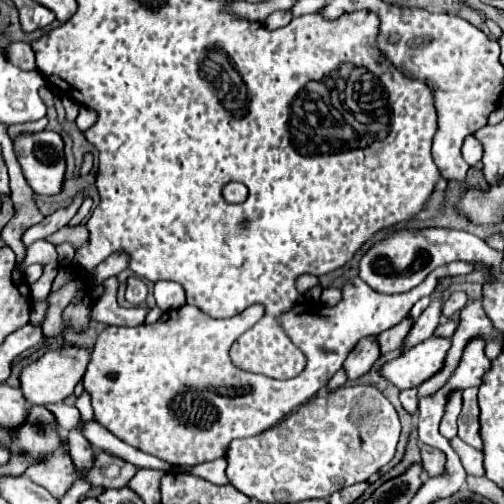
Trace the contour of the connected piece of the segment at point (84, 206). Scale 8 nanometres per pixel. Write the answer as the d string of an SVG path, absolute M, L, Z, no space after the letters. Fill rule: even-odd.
M91 198L84 199L77 214L73 217L73 219L71 219L71 223L69 223L69 227L75 227L75 225L79 225L79 223L83 223L83 220L89 214L92 205L93 205L93 201Z

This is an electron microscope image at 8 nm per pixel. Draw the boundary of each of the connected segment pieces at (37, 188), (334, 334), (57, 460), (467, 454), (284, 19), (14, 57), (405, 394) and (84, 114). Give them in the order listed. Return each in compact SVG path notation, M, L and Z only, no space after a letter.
M41 131L35 135L19 137L15 153L25 173L27 183L37 195L57 195L65 181L65 153L63 139L55 131Z
M459 261L441 265L437 267L437 275L433 271L431 275L427 275L427 279L421 285L399 295L381 295L373 291L369 285L365 285L365 281L355 277L343 287L343 299L335 307L325 307L325 305L295 307L293 313L285 313L283 327L287 329L293 343L305 353L307 367L303 369L301 375L287 381L277 381L259 373L243 371L235 367L229 357L231 345L263 317L265 313L263 305L258 303L249 305L245 311L229 319L213 319L193 305L183 305L175 311L163 313L161 319L151 325L143 323L137 327L105 327L97 337L93 359L83 377L83 387L91 395L97 421L127 445L141 449L149 455L155 455L163 461L169 461L171 465L197 465L197 463L213 461L225 455L225 447L233 439L253 437L257 433L263 433L267 427L275 425L291 411L307 403L341 369L347 355L363 337L379 335L391 329L393 325L397 325L401 319L407 317L409 309L421 297L427 297L437 289L443 277L457 277L471 271L485 271L485 269L477 269L475 265L459 263Z
M57 453L53 457L47 457L45 461L31 465L27 469L27 477L45 487L53 497L61 499L65 495L65 491L71 487L71 483L75 481L75 467L69 455L65 453Z
M459 437L451 439L451 445L453 445L453 449L459 453L467 475L475 475L475 477L483 477L483 475L485 475L481 449L473 449L471 445L465 445L465 441L461 441Z
M273 11L267 21L265 21L265 27L267 29L279 29L279 27L285 27L289 25L289 21L293 19L293 15L289 11Z
M13 43L11 49L9 49L9 61L21 69L29 69L33 71L35 69L35 55L31 51L31 47L27 43Z
M405 389L401 391L401 405L407 413L415 413L417 411L417 403L419 403L419 397L417 397L417 389Z
M81 106L79 114L75 120L77 127L81 131L85 131L91 127L97 120L97 113L86 106Z

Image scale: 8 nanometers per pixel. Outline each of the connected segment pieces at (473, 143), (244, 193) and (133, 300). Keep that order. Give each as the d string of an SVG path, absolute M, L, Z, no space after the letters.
M471 135L469 139L463 141L463 149L461 149L461 153L463 153L463 159L465 159L469 165L475 165L475 163L481 161L481 157L483 157L483 149L481 149L481 143L475 139L475 135Z
M230 182L223 188L223 197L229 203L242 203L248 197L248 189L239 182Z
M131 277L131 279L127 281L125 299L127 299L131 305L143 305L143 303L145 303L145 297L147 297L147 287L145 287L145 283L143 283L139 277Z

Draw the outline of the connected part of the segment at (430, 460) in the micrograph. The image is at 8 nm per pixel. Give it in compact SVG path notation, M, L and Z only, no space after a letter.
M419 443L419 449L421 449L421 459L423 459L423 469L427 469L427 475L429 477L441 475L443 465L445 465L445 453L425 443Z

